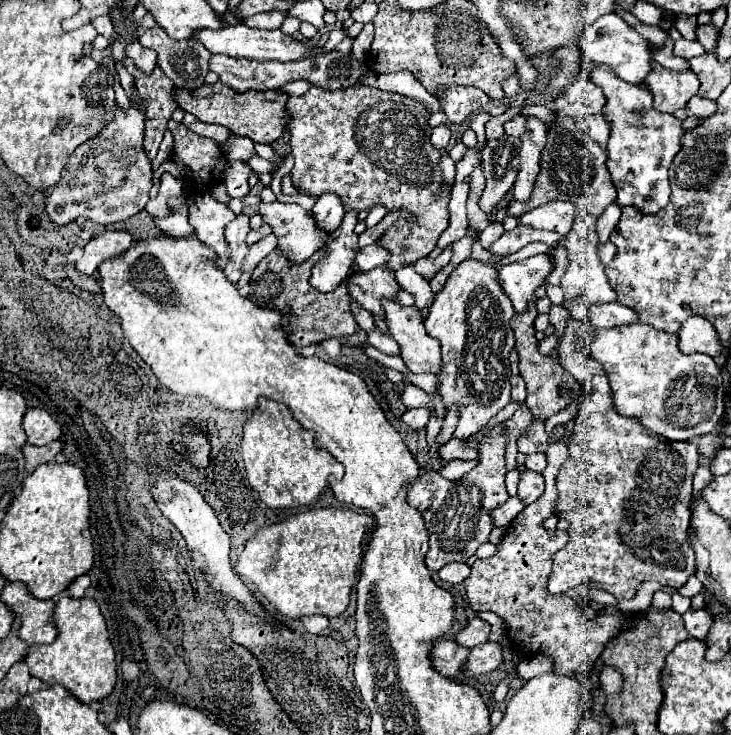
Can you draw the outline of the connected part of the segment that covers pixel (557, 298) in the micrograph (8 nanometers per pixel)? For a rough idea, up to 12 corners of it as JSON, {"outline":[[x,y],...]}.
{"outline":[[544,282],[546,294],[552,304],[561,305],[564,293],[560,286]]}

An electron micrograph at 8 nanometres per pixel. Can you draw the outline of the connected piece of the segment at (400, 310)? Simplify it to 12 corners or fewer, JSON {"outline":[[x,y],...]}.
{"outline":[[381,300],[413,374],[441,370],[441,348],[415,306]]}

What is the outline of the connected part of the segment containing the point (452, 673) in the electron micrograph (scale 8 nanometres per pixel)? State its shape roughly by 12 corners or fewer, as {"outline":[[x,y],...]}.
{"outline":[[447,638],[429,652],[433,668],[455,678],[469,650]]}

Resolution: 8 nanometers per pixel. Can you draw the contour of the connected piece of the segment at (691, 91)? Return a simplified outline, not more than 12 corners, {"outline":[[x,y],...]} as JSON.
{"outline":[[653,62],[641,86],[657,112],[677,112],[697,94],[693,70]]}

